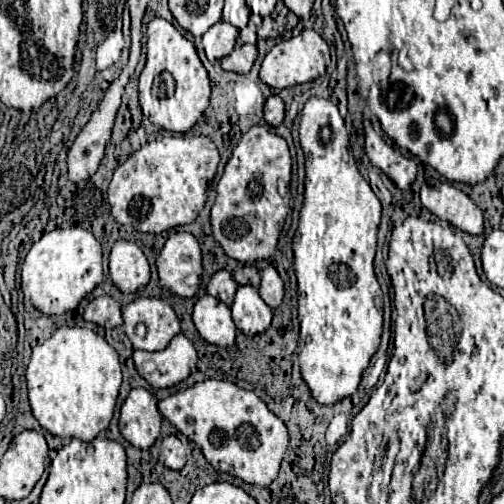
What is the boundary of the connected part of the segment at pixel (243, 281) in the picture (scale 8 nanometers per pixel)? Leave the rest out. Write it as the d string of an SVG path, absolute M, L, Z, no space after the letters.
M239 265L233 271L233 277L239 285L251 285L251 287L259 287L259 271L255 265Z

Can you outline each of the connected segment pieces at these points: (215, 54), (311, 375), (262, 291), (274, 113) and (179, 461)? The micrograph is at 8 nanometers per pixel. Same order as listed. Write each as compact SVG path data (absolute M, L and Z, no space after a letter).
M219 21L215 23L205 35L203 35L203 49L207 59L213 61L221 61L225 55L231 53L231 49L235 47L235 39L239 35L237 27L231 27L231 23Z
M311 97L301 113L299 141L305 153L305 201L301 207L299 227L293 237L293 265L298 282L299 333L298 361L301 375L313 397L321 405L333 405L353 395L359 387L361 373L376 353L383 327L383 301L374 272L377 249L377 227L381 219L381 203L361 177L349 147L345 123L337 105L327 99Z
M271 265L261 271L259 295L261 295L261 299L263 299L271 309L275 309L275 307L281 303L281 299L283 299L283 281L281 281L277 269L271 267Z
M279 95L267 97L267 101L265 101L265 121L267 121L271 127L277 127L277 125L283 123L283 117L285 117L283 99L281 99Z
M169 435L161 443L159 461L169 469L183 469L183 465L189 459L189 453L191 453L189 445L185 445L177 435Z

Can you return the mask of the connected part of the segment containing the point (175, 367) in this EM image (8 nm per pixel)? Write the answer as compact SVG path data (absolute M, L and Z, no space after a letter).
M175 335L163 351L147 353L135 351L133 361L137 373L155 389L177 385L185 381L191 369L197 365L197 351L193 343L183 335Z

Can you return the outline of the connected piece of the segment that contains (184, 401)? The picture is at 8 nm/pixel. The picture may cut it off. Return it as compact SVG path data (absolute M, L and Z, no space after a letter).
M205 379L201 383L195 383L191 387L179 389L177 393L165 397L159 401L159 411L165 419L171 421L171 425L181 431L183 435L187 435L191 441L195 441L195 445L203 451L205 459L219 471L231 473L247 483L253 485L269 485L277 473L279 473L280 465L283 460L283 453L287 449L287 427L285 423L273 415L269 411L269 407L253 393L247 389L237 387L231 381L219 381L219 379Z

